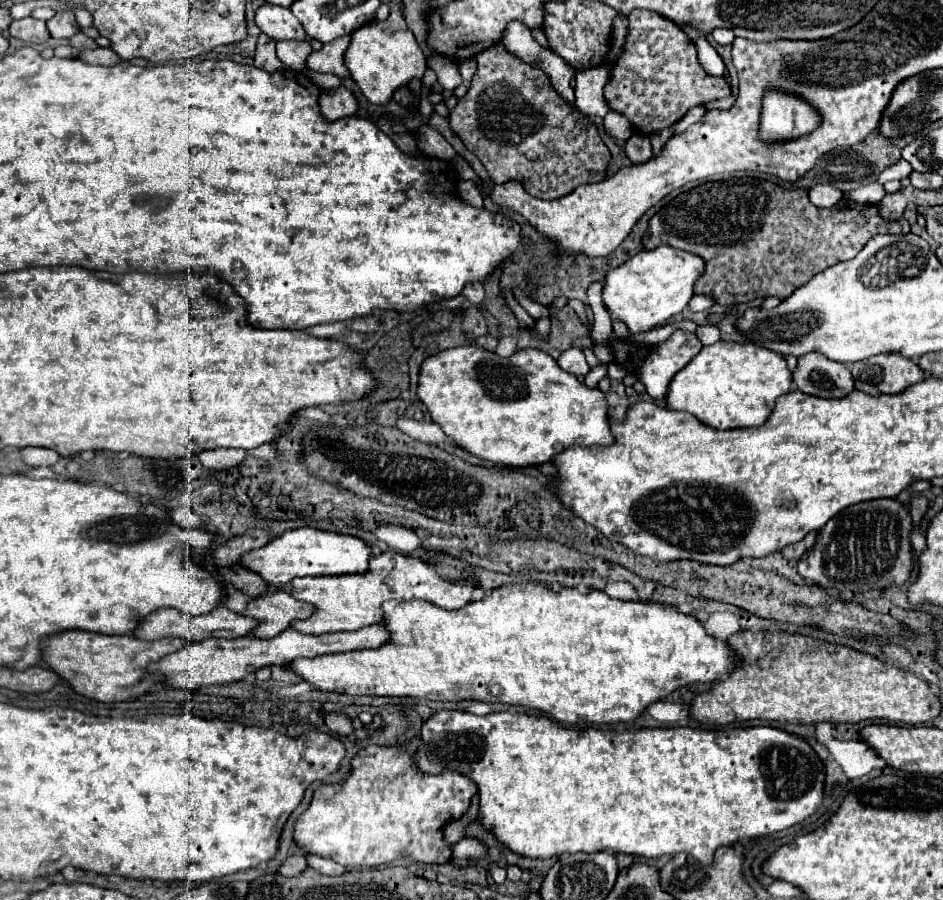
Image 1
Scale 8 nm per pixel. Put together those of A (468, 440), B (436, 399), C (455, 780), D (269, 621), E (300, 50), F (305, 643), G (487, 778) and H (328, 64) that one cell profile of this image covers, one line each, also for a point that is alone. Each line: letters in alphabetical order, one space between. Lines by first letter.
A B
C
D
E
F
G
H

